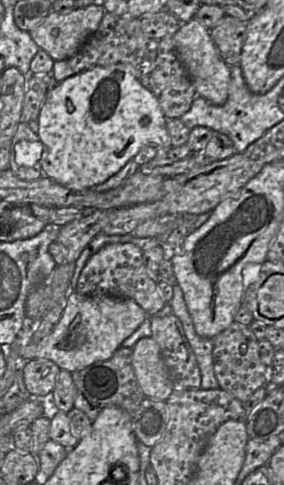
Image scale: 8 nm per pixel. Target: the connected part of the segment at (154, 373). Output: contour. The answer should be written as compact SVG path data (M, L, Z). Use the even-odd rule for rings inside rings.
M143 337L132 350L132 366L143 395L165 402L173 389L158 344L151 337Z

